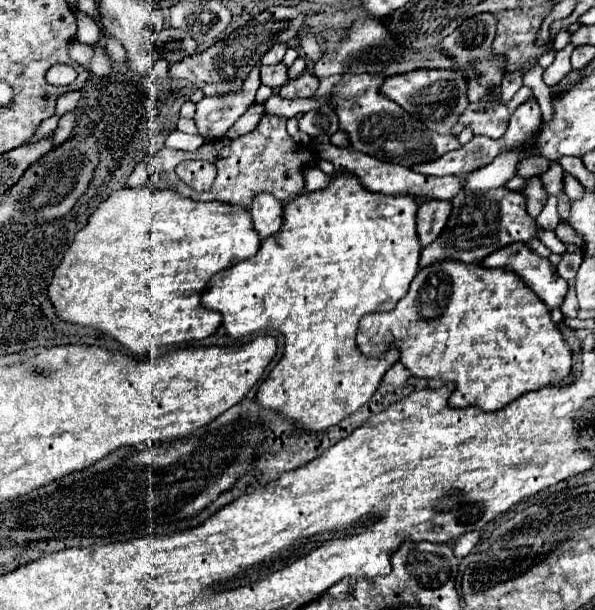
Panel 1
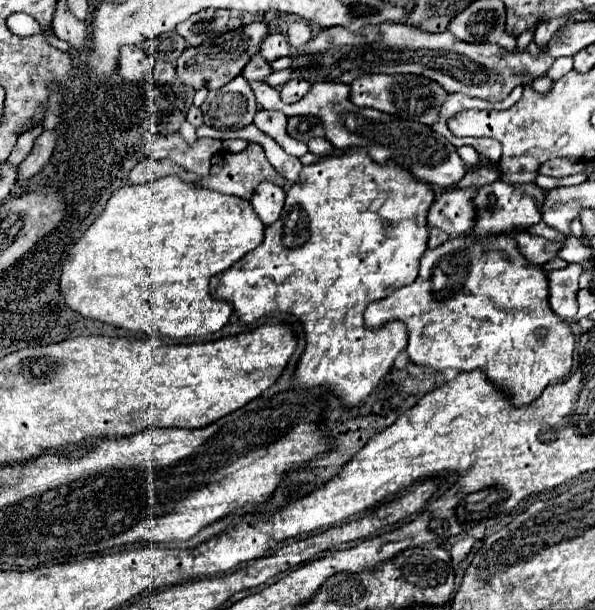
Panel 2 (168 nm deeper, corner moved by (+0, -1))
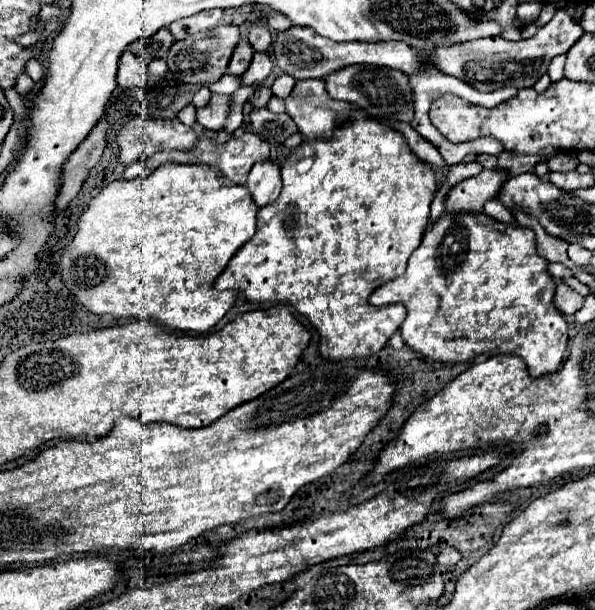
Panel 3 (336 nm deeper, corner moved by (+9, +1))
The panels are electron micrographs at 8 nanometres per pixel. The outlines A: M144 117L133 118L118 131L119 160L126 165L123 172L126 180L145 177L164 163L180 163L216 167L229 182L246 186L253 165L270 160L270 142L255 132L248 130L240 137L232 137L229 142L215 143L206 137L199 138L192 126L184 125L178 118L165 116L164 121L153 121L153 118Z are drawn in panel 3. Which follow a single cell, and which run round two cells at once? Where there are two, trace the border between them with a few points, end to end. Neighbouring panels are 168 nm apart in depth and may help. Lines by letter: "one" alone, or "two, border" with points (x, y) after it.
A: two, border (199, 138), (191, 150), (160, 150), (150, 156), (139, 158), (126, 166)

